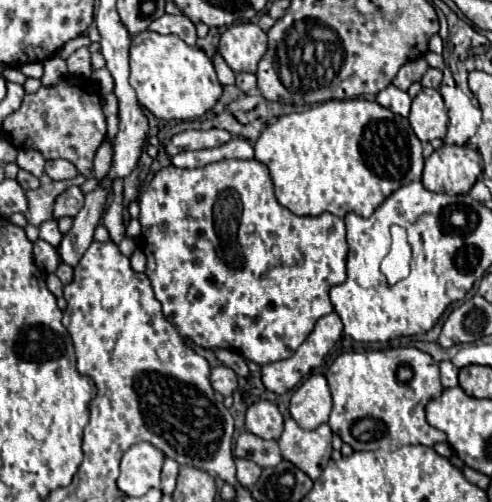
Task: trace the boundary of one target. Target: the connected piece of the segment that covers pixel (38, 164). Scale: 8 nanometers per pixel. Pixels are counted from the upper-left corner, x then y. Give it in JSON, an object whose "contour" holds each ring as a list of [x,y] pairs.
{"contour":[[[20,149],[18,151],[18,167],[40,177],[44,173],[44,157],[36,149]]]}

